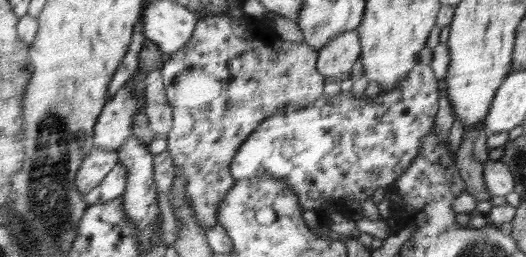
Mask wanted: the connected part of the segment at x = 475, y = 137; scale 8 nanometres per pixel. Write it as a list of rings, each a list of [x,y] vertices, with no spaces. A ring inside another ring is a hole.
[[[475,124],[463,133],[462,143],[455,154],[458,172],[466,186],[465,193],[476,197],[478,202],[490,202],[490,194],[483,186],[483,170],[489,161],[486,148],[487,132],[483,124]]]

